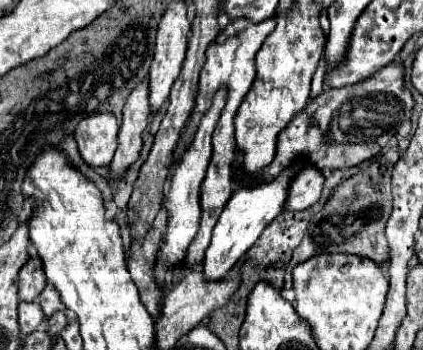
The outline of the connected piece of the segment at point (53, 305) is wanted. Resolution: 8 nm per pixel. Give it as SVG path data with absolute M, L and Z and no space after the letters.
M48 283L46 289L42 291L40 305L42 305L42 311L46 317L52 317L56 311L66 311L66 307L64 307L64 303L60 303L60 295L52 283Z

